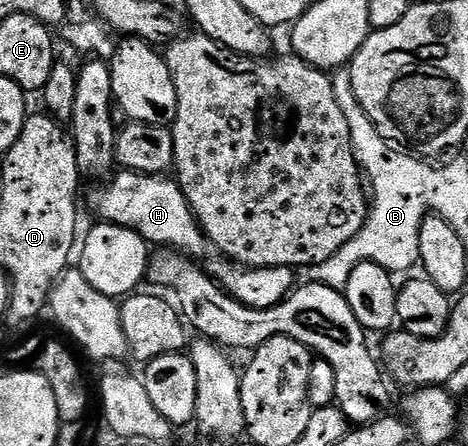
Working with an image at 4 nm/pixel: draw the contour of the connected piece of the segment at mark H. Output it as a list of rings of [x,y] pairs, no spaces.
[[[119,172],[119,175],[112,180],[108,186],[103,186],[99,190],[99,195],[95,198],[95,210],[100,214],[99,218],[104,223],[124,226],[126,229],[135,230],[136,233],[155,248],[170,248],[192,259],[200,260],[209,251],[207,237],[203,235],[203,230],[199,227],[199,222],[195,218],[195,213],[189,208],[185,196],[181,192],[178,181],[170,177],[157,174],[137,174],[134,172]]]

